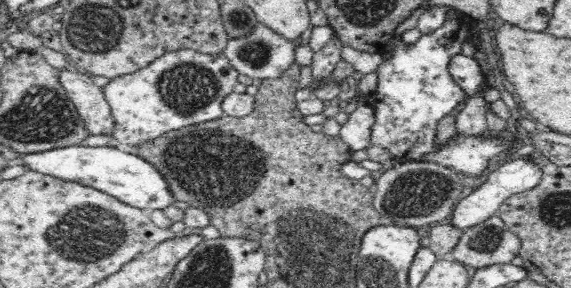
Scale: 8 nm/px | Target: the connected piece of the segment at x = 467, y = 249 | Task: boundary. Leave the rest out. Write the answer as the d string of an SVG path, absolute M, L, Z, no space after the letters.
M495 214L477 226L465 228L448 258L474 271L479 267L509 264L521 248L522 240Z

